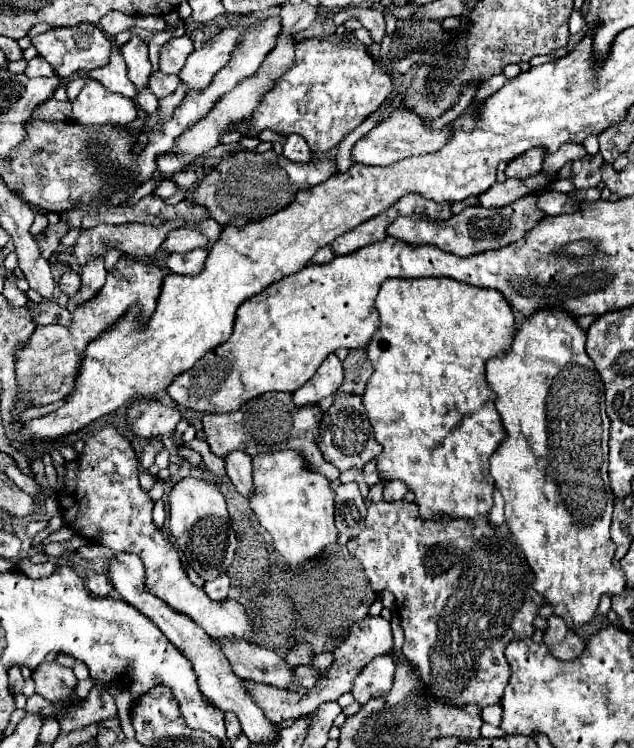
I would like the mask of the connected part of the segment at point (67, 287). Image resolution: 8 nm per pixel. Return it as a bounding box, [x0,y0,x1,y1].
[59,270,81,298]

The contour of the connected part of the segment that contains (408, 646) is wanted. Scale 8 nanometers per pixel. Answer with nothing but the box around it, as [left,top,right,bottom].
[347,502,545,706]

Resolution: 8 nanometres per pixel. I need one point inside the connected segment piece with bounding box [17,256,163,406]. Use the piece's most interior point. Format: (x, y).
(47, 368)

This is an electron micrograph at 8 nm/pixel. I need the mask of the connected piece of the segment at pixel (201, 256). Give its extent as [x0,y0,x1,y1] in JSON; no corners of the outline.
[167,248,209,276]

